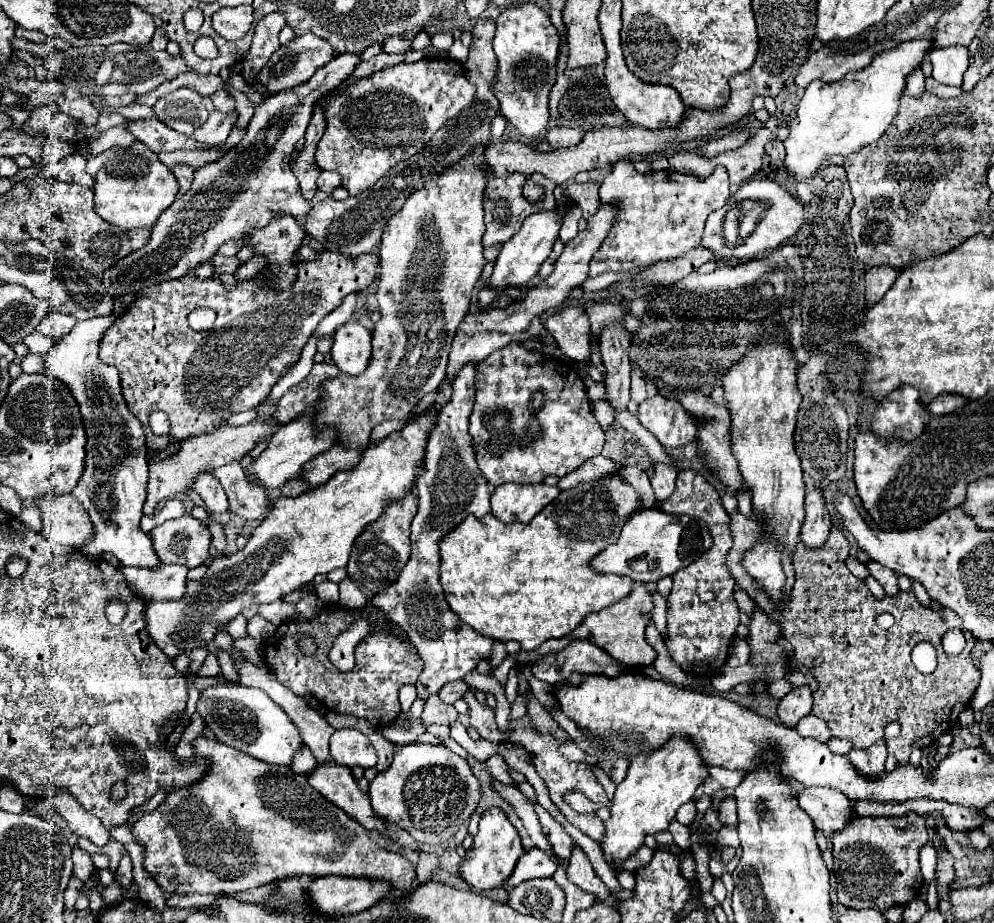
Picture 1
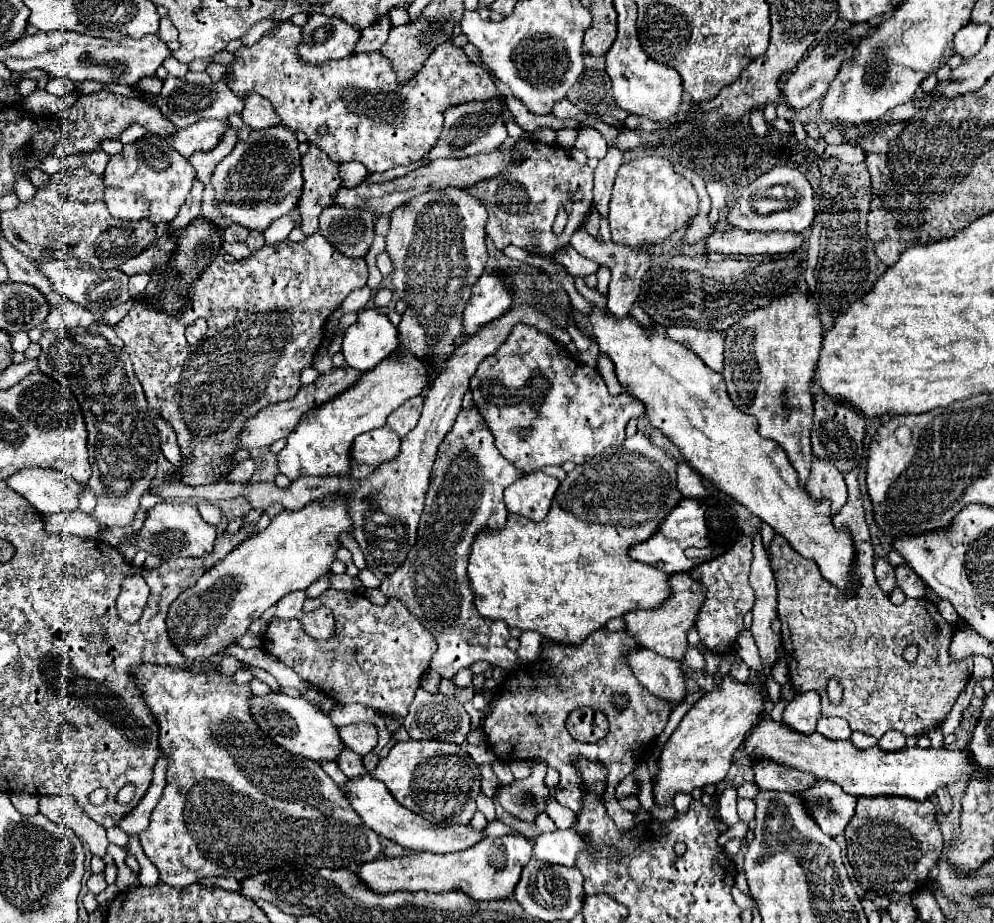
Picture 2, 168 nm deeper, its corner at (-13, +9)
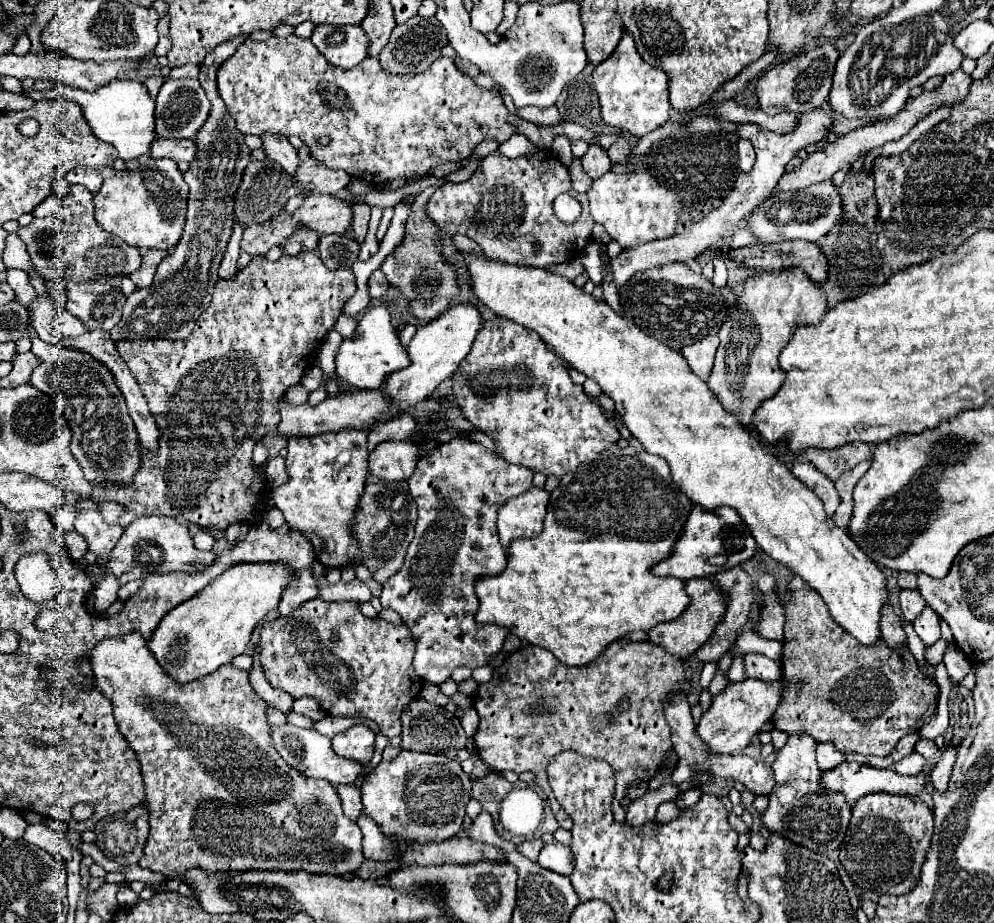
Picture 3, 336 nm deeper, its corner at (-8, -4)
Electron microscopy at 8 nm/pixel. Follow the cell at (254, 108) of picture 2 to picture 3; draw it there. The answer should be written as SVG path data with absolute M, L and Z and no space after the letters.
M262 136L262 142L264 142L264 152L268 154L268 158L278 162L284 168L284 172L294 176L296 174L296 166L300 164L298 150L284 136L280 136L280 140L264 140L264 138L266 136Z

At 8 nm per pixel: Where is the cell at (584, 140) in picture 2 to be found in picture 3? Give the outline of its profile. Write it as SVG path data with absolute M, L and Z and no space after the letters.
M590 146L588 148L588 152L582 156L582 166L592 180L600 178L602 174L610 172L610 168L612 168L606 150L600 148L600 146Z

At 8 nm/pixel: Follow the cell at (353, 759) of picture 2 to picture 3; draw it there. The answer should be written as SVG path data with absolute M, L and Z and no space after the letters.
M340 784L338 794L342 798L342 810L346 814L346 818L350 818L352 822L358 820L358 816L362 814L362 802L360 802L360 790L354 784Z

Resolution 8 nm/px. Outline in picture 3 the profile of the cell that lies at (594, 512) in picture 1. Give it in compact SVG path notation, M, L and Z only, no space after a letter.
M610 446L604 454L598 454L592 462L586 462L584 466L578 466L574 472L568 472L562 476L560 486L550 494L548 502L548 514L544 520L544 530L536 538L518 538L512 542L512 548L508 552L508 566L500 576L486 576L476 582L476 594L480 600L480 608L476 612L476 620L484 624L498 624L510 628L512 634L516 634L520 640L526 640L534 646L546 648L552 652L562 664L566 666L586 666L586 662L592 662L600 658L602 650L606 650L608 644L624 638L628 632L634 630L650 630L656 624L676 620L688 606L690 606L690 596L684 590L684 582L676 578L658 578L652 574L652 566L658 564L660 560L668 558L672 554L672 548L682 534L682 528L686 524L686 518L692 510L692 500L672 482L670 478L670 468L660 456L652 456L644 450L636 450L632 446L620 448L620 446Z

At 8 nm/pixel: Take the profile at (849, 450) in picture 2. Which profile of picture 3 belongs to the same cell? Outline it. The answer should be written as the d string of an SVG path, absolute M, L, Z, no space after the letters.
M852 442L836 450L816 450L816 448L806 450L806 458L830 480L836 480L842 472L852 470L858 462L866 460L868 456L870 446L864 446L864 442Z

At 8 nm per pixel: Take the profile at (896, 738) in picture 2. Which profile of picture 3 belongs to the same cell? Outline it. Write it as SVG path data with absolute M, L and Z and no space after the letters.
M908 734L908 736L904 736L896 746L894 746L894 750L890 752L890 758L892 760L902 760L904 756L908 756L908 754L912 754L914 752L914 744L918 742L918 734Z

